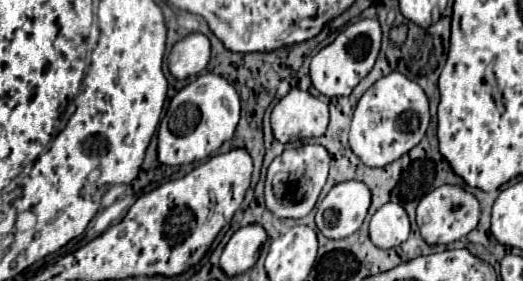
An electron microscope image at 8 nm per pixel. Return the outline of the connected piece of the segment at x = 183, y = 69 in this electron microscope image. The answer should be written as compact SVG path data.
M191 33L173 45L173 49L167 57L169 73L175 79L195 77L207 67L209 53L211 53L209 39L201 33Z

